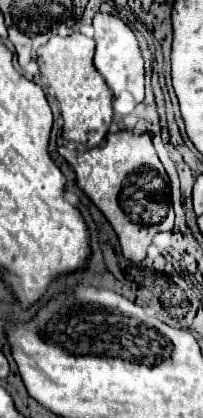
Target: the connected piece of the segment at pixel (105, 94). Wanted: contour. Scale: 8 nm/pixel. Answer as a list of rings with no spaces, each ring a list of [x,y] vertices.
[[[57,30],[50,32],[47,44],[43,44],[37,50],[37,64],[41,68],[41,76],[45,78],[47,86],[53,88],[55,98],[61,104],[63,114],[63,138],[83,144],[87,148],[99,146],[111,126],[113,120],[113,94],[109,86],[105,86],[103,76],[93,66],[93,54],[95,54],[95,42],[89,36],[79,36],[81,32],[75,32],[71,36],[52,36]]]

